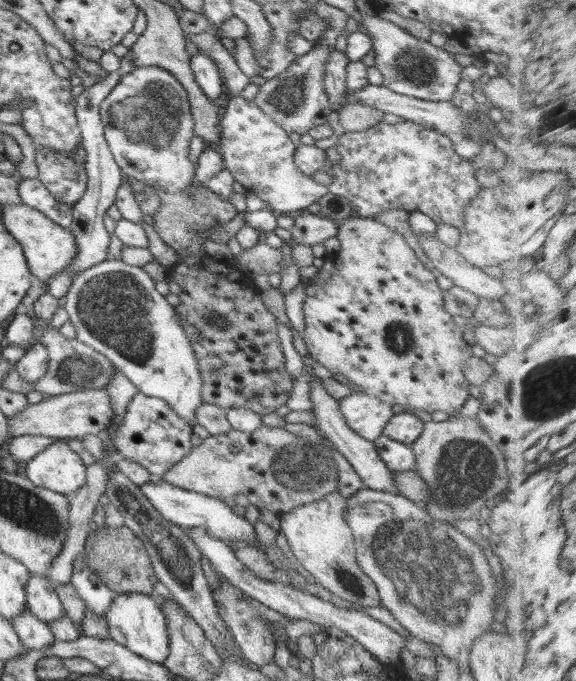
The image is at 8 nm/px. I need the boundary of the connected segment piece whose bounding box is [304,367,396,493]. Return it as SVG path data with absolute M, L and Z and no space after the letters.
M305 367L304 369L308 371L308 375L311 376L310 400L312 401L312 405L314 405L313 413L315 414L318 432L323 437L330 439L330 442L334 444L334 448L347 458L352 468L354 468L358 476L360 476L364 487L370 487L370 489L377 491L396 492L394 480L392 480L392 471L382 462L380 456L378 456L373 442L362 438L360 434L356 434L356 432L352 432L352 430L348 428L348 424L344 422L342 412L340 408L338 408L339 400L336 400L330 396L328 392L324 391L324 388L319 382L320 379L316 377L309 368Z

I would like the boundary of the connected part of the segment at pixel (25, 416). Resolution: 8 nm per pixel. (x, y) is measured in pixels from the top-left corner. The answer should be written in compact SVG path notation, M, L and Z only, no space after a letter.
M80 390L50 396L36 404L26 405L22 411L6 416L8 434L12 438L24 435L46 436L60 440L81 439L90 434L102 434L112 424L113 410L109 392L101 390Z

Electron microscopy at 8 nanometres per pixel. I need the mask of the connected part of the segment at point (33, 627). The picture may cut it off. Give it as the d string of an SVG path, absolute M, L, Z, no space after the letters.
M27 607L11 621L11 626L24 649L45 650L54 643L49 624L38 620Z

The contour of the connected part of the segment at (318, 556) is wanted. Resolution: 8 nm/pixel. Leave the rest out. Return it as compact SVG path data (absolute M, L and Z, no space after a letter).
M336 490L322 499L296 506L279 516L279 530L286 536L296 560L322 588L346 601L378 606L380 597L376 586L358 564L354 536L344 520L346 502L347 498Z

